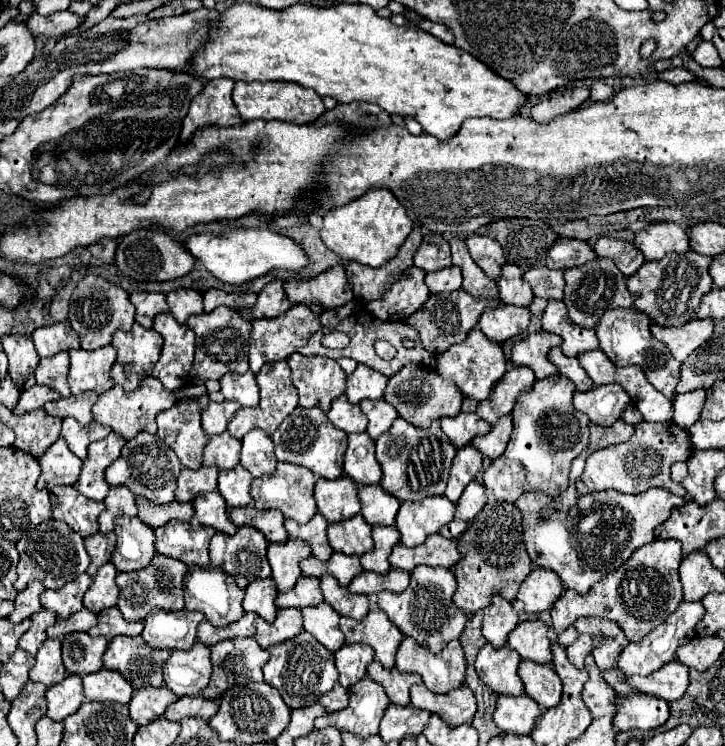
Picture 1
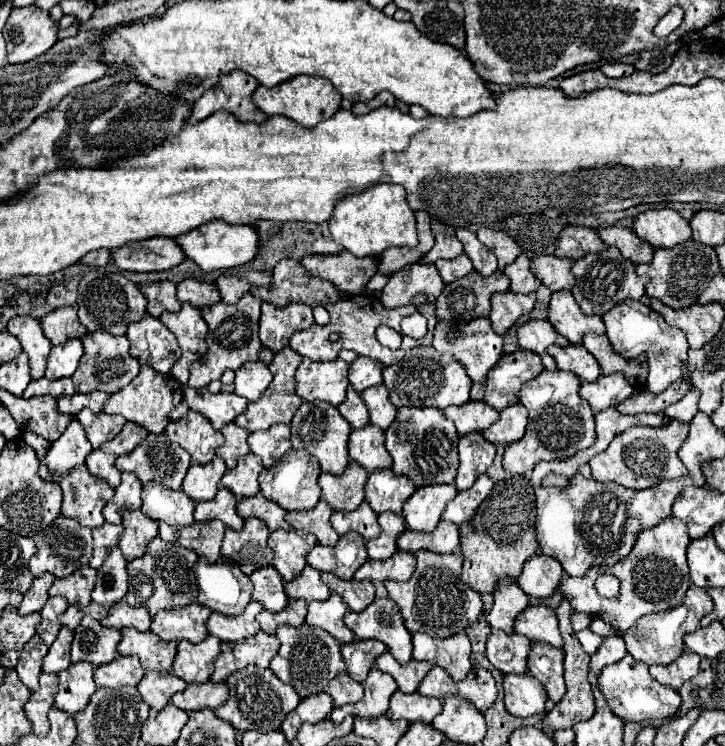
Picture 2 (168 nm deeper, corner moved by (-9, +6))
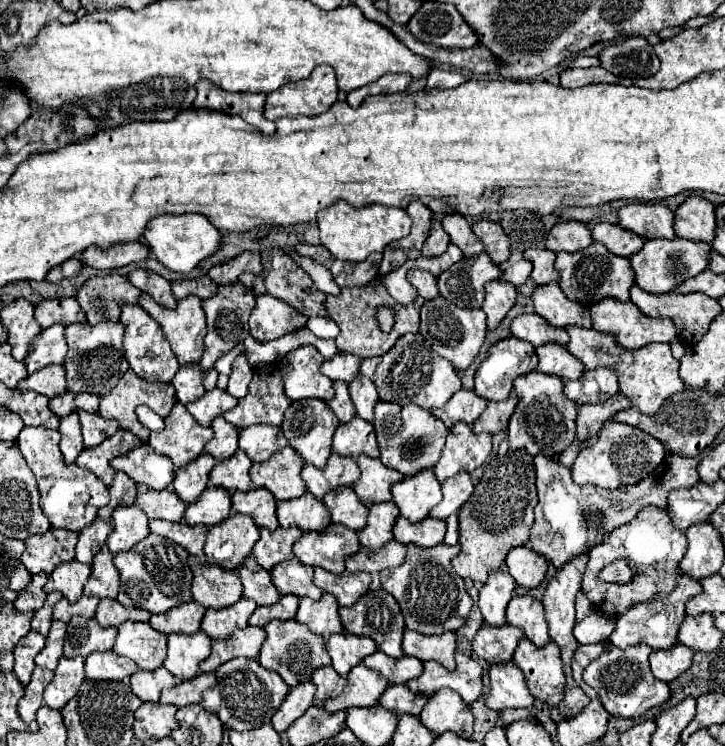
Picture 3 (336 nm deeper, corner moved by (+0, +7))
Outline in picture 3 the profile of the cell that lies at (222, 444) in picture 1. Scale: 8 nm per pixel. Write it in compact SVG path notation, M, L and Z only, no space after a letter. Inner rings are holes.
M215 417L211 429L215 431L213 439L205 445L205 453L209 453L211 457L215 457L217 461L225 461L229 459L229 455L233 455L239 447L237 447L237 437L239 437L239 429L235 425L231 425L229 421L225 421L223 417Z

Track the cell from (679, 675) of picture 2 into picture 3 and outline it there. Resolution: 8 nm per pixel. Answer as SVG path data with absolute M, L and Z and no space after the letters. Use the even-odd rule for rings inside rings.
M681 643L673 645L669 651L653 651L649 657L651 671L659 681L669 683L691 667L693 653L695 653L693 649L689 649Z

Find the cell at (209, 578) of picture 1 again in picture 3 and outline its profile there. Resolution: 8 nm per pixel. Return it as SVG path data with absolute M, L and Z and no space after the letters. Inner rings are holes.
M195 557L187 559L193 583L193 599L205 609L223 609L241 599L241 581L235 571L227 571L219 565L199 565Z

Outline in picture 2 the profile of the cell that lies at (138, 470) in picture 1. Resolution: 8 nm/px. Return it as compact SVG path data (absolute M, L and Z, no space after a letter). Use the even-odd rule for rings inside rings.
M150 434L134 452L118 458L116 466L120 472L136 474L144 484L158 480L178 490L190 466L190 454L178 444L172 444L164 434Z

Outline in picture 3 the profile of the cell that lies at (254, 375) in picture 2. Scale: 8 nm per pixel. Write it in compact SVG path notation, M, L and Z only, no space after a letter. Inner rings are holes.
M245 357L235 359L233 371L231 371L231 375L229 375L229 387L227 387L227 391L229 391L233 397L237 397L237 399L245 397L251 377L253 377L253 369L251 369L251 365L245 361Z

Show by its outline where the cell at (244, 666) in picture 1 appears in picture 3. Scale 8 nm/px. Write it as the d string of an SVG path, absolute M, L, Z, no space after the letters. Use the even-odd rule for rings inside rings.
M261 627L237 629L237 633L233 633L233 637L223 639L223 641L213 641L211 655L199 667L203 673L213 673L225 661L235 659L235 657L257 659L263 641L265 641L265 631Z

